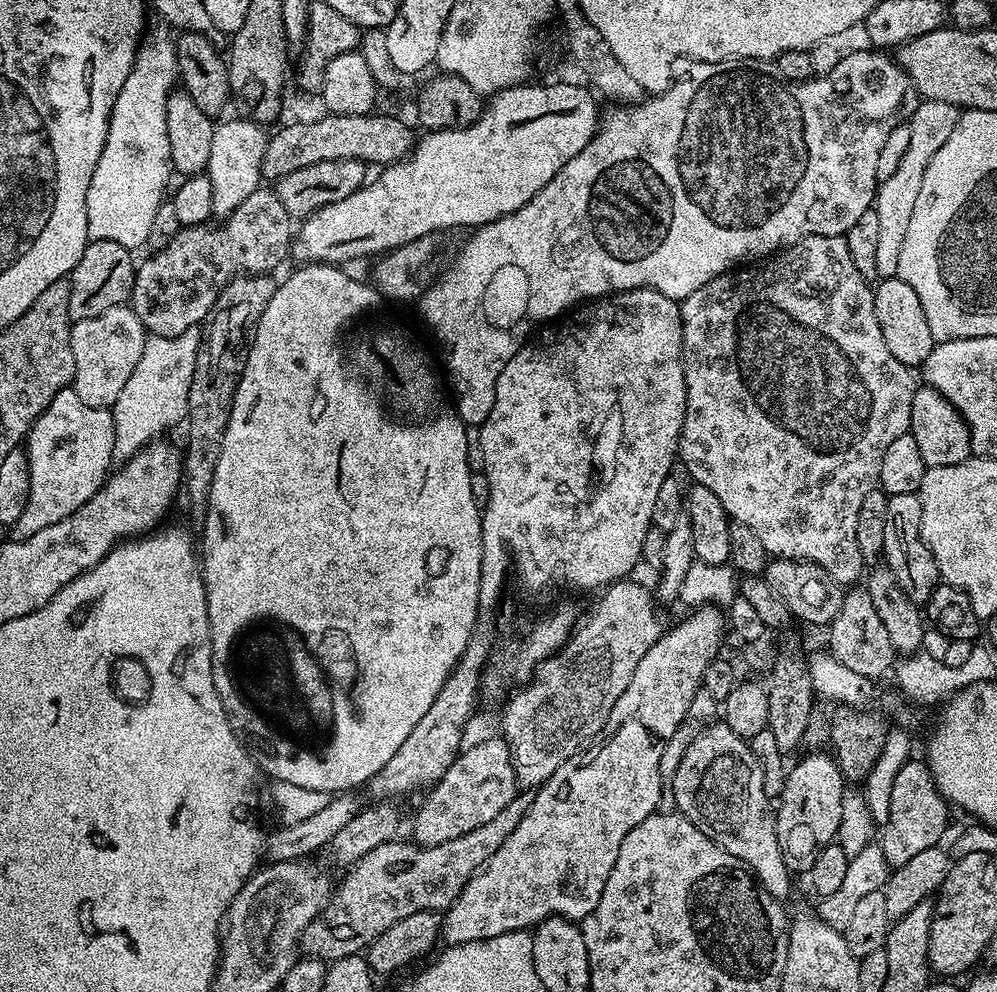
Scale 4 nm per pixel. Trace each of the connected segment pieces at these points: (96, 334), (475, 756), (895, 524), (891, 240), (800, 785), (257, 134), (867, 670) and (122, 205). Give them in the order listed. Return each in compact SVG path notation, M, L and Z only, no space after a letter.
M128 304L110 306L94 318L82 318L72 324L70 350L74 350L74 378L70 387L86 406L111 409L118 394L142 358L146 333L138 314Z
M496 734L489 740L481 742L477 748L465 747L457 756L456 761L442 774L438 783L432 785L428 796L424 800L424 805L416 812L416 821L412 824L412 832L415 843L429 848L438 846L442 842L450 842L450 838L462 838L462 834L470 834L470 830L478 830L478 826L483 826L485 822L490 822L518 794L518 781L516 778L516 768L512 765L512 752L508 749L508 743L504 741L503 735Z
M915 492L889 496L886 506L886 538L884 539L883 563L894 574L902 594L917 606L927 605L930 594L941 583L940 571L934 562L934 554L924 540L922 526L922 502Z
M921 99L917 103L914 114L908 117L906 122L910 126L910 143L894 174L890 174L890 178L879 181L876 190L874 210L878 214L877 277L887 278L896 275L898 257L902 255L902 242L906 242L910 213L914 211L918 190L922 190L922 178L926 174L926 166L930 166L930 158L934 158L934 154L942 150L946 138L950 138L960 113L961 109L950 102Z
M812 752L789 767L786 786L778 797L778 807L774 812L778 846L782 846L782 858L793 874L811 873L818 854L837 839L842 822L846 779L839 763L825 752Z
M251 118L228 120L225 124L222 124L222 122L216 124L214 142L210 146L210 162L206 173L210 178L210 186L214 186L213 217L229 216L234 210L238 210L238 206L242 206L242 202L246 202L246 198L250 198L250 194L254 194L256 188L261 187L262 154L266 154L268 137L269 133Z
M856 586L845 591L842 610L834 617L827 632L827 651L831 652L834 658L838 658L842 666L854 670L854 674L869 678L884 676L887 672L889 675L898 653L890 642L890 634L886 634L886 626L882 626L882 618L878 618L878 610L874 610L870 594L863 587Z
M156 32L147 37L141 43L136 53L136 64L130 70L130 78L126 78L126 86L118 94L118 98L112 107L112 113L108 119L108 133L106 134L106 146L102 146L102 158L98 158L98 166L94 166L94 178L90 178L90 190L86 194L86 214L88 215L88 239L109 240L118 242L123 248L136 250L136 247L147 245L148 235L152 229L154 218L158 214L158 206L165 203L166 192L164 196L164 187L168 184L168 172L173 171L172 159L170 158L170 138L166 134L166 106L168 105L168 95L177 87L178 69L176 67L176 45L173 37L167 36L164 32Z

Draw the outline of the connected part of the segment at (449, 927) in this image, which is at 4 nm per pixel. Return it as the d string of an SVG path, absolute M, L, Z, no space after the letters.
M705 606L687 613L681 624L667 629L634 669L630 686L622 690L622 698L614 702L610 718L599 737L575 758L566 758L545 784L535 789L522 822L514 826L510 838L494 850L483 868L466 882L462 894L442 916L442 940L445 945L469 944L486 938L498 938L507 932L519 932L540 924L547 916L564 916L582 922L598 906L602 886L614 870L618 846L647 816L660 807L660 794L665 791L666 777L660 773L662 750L674 738L685 721L694 698L701 695L706 666L721 655L720 643L726 632L726 616L719 607Z

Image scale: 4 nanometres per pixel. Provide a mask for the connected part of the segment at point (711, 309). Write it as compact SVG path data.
M847 235L843 236L807 236L798 242L794 242L789 248L781 248L779 252L769 258L761 259L759 262L749 263L747 266L737 267L735 270L723 272L716 276L706 286L694 290L686 299L679 301L680 321L682 322L682 342L684 343L684 381L686 382L686 410L684 411L684 425L680 431L680 450L678 453L679 463L684 463L684 468L693 477L695 483L706 486L706 490L712 491L718 497L718 502L724 504L724 509L728 511L732 520L745 523L758 534L762 546L766 546L769 557L781 560L794 560L806 564L817 564L827 570L837 582L842 586L852 586L856 580L865 575L866 565L862 554L858 550L858 510L862 510L862 501L866 494L870 494L880 483L880 471L882 470L882 457L886 455L886 449L892 445L894 438L902 438L902 434L910 431L910 406L914 402L914 394L918 387L918 380L914 377L913 369L908 368L894 354L890 354L890 349L886 347L886 338L882 338L882 330L878 330L878 320L874 314L873 289L869 281L858 274L858 268L854 266L854 258L850 258L850 246L848 245Z

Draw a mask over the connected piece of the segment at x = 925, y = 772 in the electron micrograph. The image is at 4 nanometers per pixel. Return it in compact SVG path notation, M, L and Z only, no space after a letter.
M909 758L898 772L891 791L890 818L882 825L878 843L882 854L886 854L889 869L906 866L910 858L922 850L930 850L941 843L948 828L950 805L936 788L936 779L923 759Z

